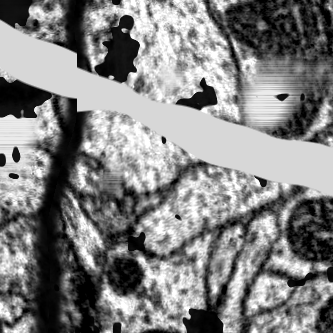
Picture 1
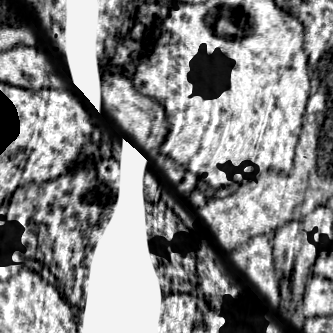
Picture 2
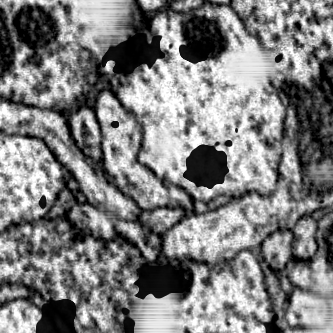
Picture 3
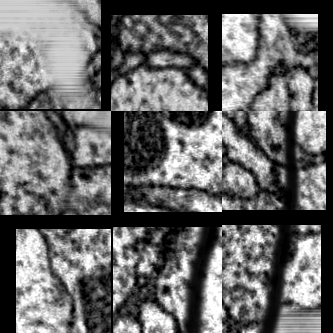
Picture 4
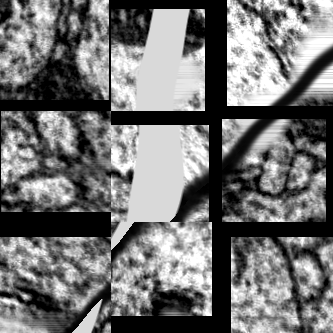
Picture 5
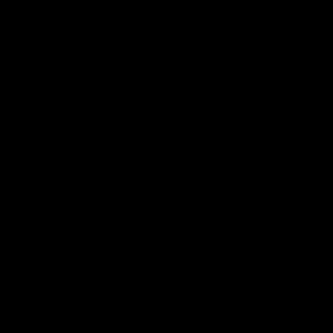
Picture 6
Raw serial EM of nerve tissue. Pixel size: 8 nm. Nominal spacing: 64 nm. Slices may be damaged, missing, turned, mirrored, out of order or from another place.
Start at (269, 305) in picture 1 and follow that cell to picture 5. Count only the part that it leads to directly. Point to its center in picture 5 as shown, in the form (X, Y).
(307, 274)

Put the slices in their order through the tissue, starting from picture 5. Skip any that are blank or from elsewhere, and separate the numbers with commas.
5, 4, 3, 2, 1

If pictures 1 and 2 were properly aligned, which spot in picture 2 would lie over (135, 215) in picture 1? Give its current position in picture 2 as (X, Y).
(209, 204)

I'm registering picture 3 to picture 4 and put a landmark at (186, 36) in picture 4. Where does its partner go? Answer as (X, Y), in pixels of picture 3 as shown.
(35, 266)

